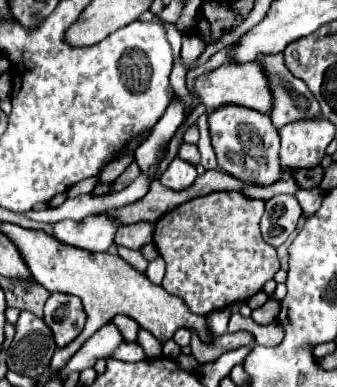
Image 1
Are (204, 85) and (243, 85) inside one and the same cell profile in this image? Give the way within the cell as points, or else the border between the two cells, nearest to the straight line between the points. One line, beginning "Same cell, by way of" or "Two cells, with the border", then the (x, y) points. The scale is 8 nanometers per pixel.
Same cell, by way of (219, 89)

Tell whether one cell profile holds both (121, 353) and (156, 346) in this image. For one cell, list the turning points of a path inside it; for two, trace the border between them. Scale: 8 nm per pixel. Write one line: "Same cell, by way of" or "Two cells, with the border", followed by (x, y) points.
Two cells, with the border (137, 343), (144, 349), (146, 359)

